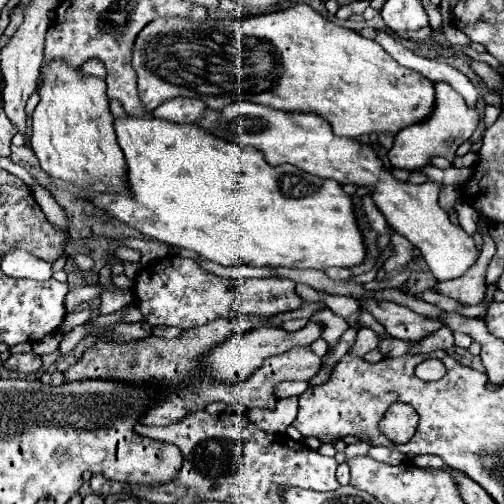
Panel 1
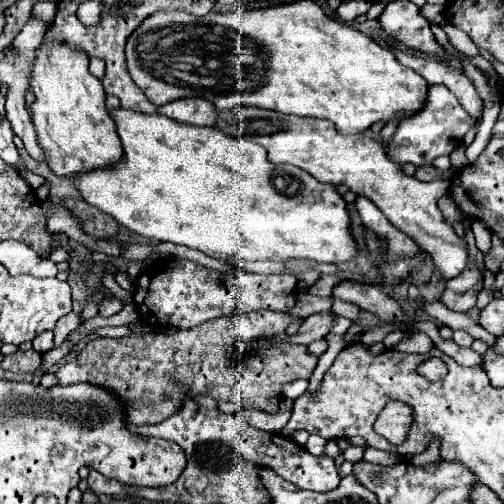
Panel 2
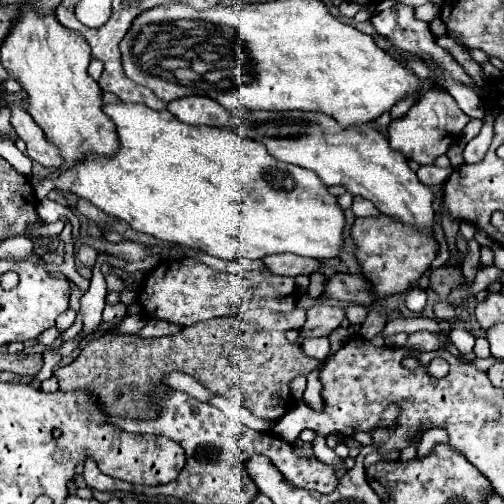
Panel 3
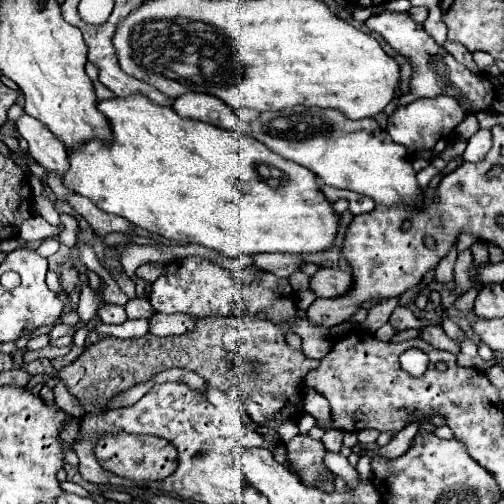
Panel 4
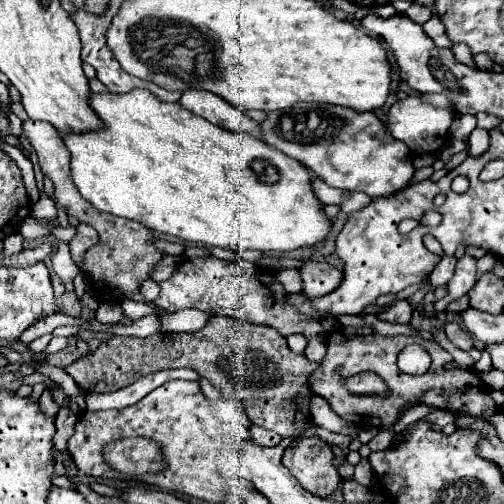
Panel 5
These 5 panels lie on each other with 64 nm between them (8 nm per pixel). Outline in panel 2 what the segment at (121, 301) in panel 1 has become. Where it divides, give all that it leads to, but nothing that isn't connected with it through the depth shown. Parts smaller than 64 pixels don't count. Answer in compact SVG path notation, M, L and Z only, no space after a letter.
M104 298L102 304L100 304L100 314L102 316L114 316L114 314L118 314L122 310L122 306L124 304L118 298Z

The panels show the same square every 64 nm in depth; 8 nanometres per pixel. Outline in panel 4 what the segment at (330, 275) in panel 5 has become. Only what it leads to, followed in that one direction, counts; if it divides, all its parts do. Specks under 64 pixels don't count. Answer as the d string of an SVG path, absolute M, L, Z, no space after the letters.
M320 266L316 274L310 276L310 290L318 298L340 296L346 292L346 288L350 288L350 284L352 284L350 272L342 272L342 270L328 268L328 266Z

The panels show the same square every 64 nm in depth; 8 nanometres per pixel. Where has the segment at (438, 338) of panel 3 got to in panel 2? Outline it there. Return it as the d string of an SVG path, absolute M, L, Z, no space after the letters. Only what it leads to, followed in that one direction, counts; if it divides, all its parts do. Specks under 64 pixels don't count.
M414 332L414 334L408 334L400 344L398 344L398 350L400 352L430 352L434 348L432 340L422 334L422 332Z

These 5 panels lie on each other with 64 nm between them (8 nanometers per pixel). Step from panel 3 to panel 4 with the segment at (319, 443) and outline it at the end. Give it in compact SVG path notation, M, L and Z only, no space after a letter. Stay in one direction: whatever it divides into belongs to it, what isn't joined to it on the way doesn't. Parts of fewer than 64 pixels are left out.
M326 452L326 466L338 474L340 478L344 478L346 486L350 492L354 492L354 488L360 484L360 478L358 478L358 472L354 466L350 466L348 458L342 454L332 454L332 452Z

